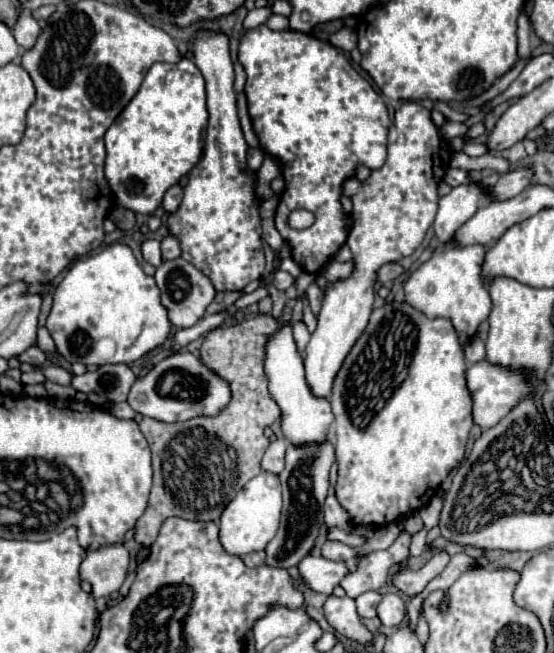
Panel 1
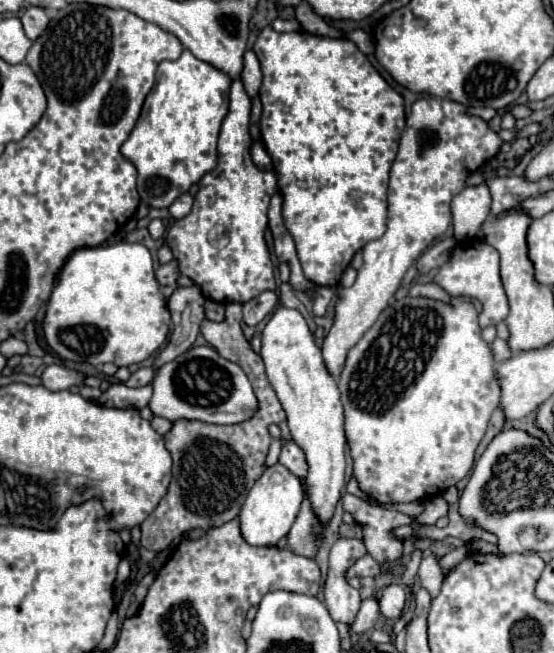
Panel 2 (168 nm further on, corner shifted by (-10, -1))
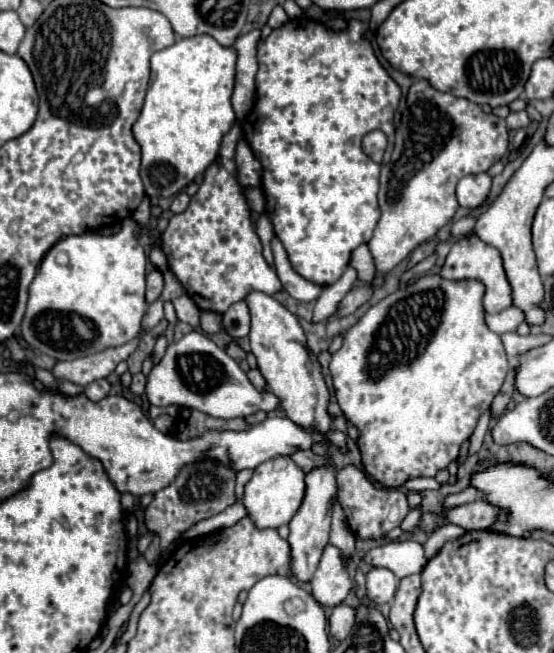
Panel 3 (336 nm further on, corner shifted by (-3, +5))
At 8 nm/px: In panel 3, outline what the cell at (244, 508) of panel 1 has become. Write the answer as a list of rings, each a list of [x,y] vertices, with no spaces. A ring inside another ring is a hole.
[[[279,456],[279,458],[273,458],[273,460],[259,464],[255,468],[251,480],[245,484],[245,492],[243,492],[243,498],[241,498],[251,522],[259,530],[279,528],[283,524],[289,524],[289,520],[299,510],[303,494],[305,494],[303,478],[305,478],[303,470],[299,470],[289,456]]]

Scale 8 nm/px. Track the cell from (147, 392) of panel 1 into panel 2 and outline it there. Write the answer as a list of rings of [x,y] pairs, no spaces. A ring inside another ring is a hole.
[[[196,346],[164,364],[152,382],[150,410],[168,420],[202,420],[210,424],[240,424],[258,412],[258,400],[240,364],[222,358],[212,346]]]

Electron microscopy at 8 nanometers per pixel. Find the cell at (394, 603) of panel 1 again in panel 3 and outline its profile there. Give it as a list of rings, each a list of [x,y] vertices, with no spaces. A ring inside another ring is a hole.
[[[373,568],[367,574],[367,596],[375,604],[389,604],[395,596],[399,580],[387,568]]]

